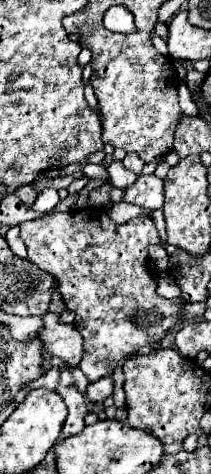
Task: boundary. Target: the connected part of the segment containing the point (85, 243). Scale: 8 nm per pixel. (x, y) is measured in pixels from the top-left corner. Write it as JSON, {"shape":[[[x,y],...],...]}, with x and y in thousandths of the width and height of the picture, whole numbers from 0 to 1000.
{"shape":[[[355,441],[327,449],[242,449],[175,466],[100,470],[100,504],[128,517],[137,551],[194,563],[223,576],[251,576],[270,589],[270,610],[327,656],[365,665],[355,690],[403,715],[403,753],[374,778],[412,791],[422,808],[498,791],[536,791],[555,766],[659,741],[687,728],[754,724],[801,698],[848,690],[858,656],[877,648],[848,631],[773,631],[744,622],[744,589],[706,572],[697,517],[754,513],[754,492],[706,458],[649,458],[611,470],[555,475],[479,441]]]}

